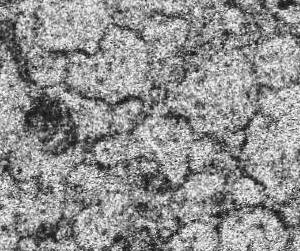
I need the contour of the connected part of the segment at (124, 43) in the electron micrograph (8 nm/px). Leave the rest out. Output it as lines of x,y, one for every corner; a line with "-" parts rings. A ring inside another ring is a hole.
111,26
99,50
93,56
85,52
69,54
69,70
65,82
71,90
79,92
85,98
105,100
107,104
115,106
121,100
145,90
148,84
146,70
148,70
147,46
141,42
141,38
127,28

